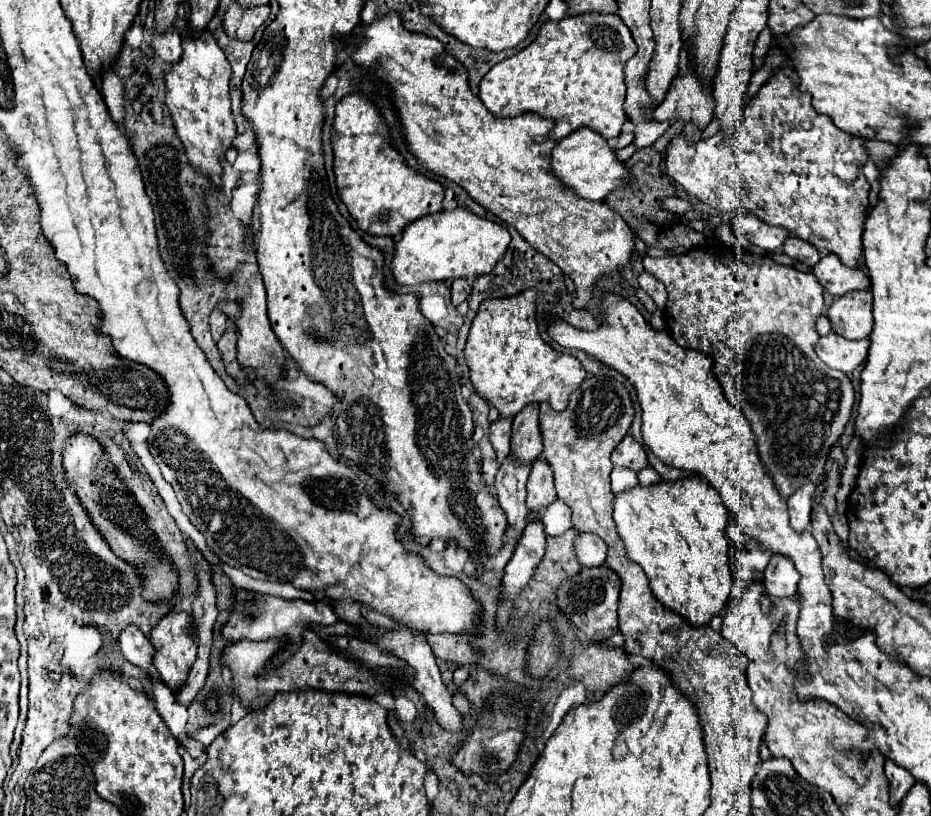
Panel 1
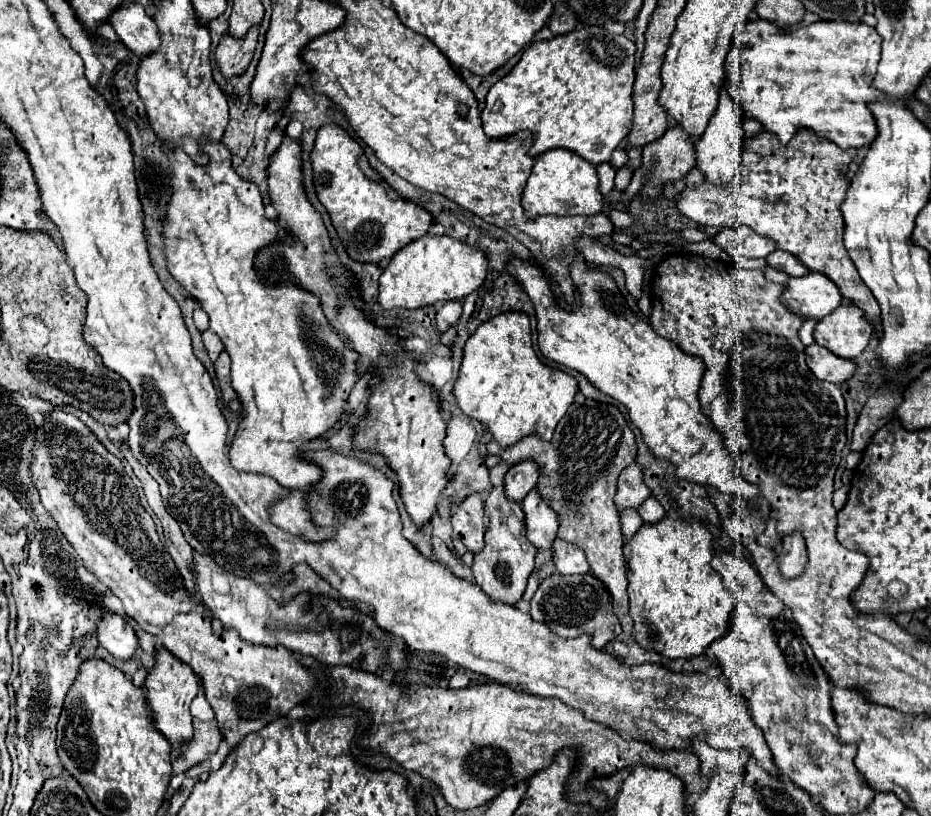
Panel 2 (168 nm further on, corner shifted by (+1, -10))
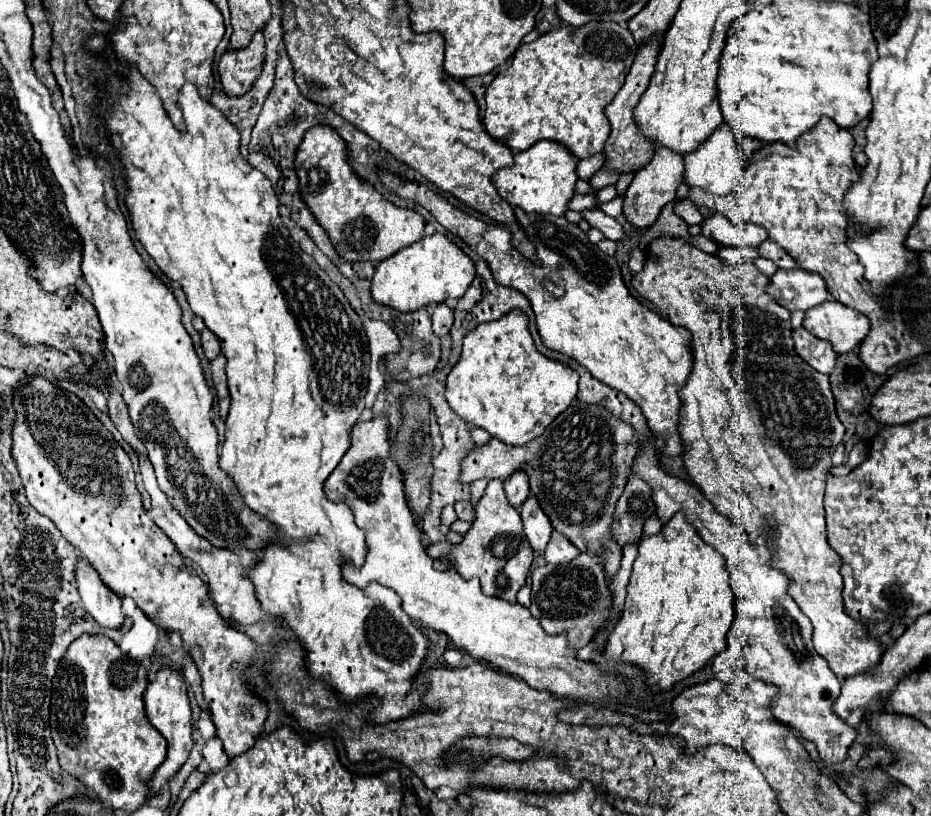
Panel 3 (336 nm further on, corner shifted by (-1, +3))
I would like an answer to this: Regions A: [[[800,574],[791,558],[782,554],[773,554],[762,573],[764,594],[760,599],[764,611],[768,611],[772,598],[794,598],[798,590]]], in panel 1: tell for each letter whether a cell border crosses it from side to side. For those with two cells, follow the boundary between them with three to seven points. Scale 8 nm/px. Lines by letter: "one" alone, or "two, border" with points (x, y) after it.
A: one

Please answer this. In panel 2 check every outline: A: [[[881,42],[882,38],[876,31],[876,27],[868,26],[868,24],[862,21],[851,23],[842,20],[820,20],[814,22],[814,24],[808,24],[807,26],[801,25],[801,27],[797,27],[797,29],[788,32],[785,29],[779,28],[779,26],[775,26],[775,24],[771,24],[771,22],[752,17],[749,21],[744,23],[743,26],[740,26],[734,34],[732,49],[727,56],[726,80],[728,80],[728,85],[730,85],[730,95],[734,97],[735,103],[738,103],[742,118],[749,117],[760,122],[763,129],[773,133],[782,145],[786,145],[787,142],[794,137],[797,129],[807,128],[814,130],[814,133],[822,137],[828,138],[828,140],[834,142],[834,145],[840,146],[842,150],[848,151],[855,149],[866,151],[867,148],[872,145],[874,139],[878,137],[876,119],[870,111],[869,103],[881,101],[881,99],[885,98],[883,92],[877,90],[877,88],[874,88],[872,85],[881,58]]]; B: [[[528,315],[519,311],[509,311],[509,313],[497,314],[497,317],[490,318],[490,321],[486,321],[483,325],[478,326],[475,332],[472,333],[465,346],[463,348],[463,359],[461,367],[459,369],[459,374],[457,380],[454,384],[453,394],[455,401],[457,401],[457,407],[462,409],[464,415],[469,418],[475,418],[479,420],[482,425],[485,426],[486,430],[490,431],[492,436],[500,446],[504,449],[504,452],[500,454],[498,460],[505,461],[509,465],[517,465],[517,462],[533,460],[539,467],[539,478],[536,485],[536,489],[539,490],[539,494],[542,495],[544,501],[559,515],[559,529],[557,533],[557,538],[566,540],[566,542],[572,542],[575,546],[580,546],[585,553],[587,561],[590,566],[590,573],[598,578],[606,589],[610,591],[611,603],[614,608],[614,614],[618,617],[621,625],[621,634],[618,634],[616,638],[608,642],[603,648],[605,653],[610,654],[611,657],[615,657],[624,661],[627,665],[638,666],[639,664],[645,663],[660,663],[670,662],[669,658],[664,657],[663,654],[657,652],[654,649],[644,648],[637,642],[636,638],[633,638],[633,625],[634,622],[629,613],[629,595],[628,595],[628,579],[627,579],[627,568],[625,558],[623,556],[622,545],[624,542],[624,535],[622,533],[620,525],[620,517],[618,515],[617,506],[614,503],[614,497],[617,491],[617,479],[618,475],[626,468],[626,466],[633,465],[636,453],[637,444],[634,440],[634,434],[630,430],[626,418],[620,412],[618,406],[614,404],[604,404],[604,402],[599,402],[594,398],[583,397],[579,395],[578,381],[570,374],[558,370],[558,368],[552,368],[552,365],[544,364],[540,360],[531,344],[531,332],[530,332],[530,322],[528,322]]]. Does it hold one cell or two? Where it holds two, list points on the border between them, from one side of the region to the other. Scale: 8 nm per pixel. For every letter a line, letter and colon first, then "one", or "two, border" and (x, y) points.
A: one
B: two, border (578, 394), (557, 422), (549, 440), (545, 440), (532, 432), (503, 448)

